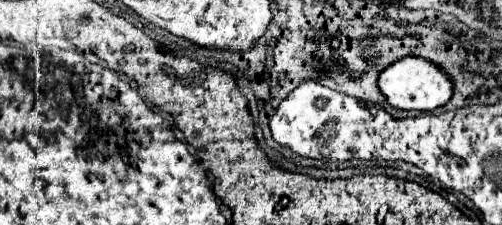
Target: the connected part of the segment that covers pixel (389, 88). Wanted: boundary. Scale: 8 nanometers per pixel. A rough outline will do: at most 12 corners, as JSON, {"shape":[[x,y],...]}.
{"shape":[[406,56],[380,74],[388,104],[428,112],[454,82],[434,62]]}

